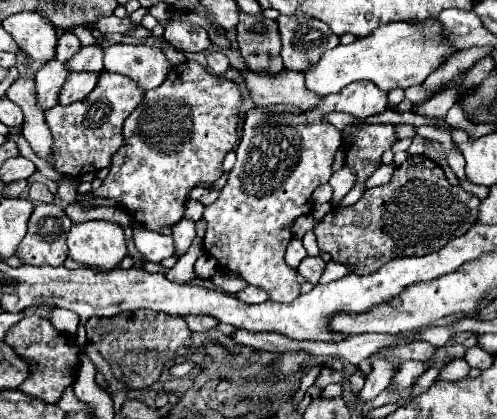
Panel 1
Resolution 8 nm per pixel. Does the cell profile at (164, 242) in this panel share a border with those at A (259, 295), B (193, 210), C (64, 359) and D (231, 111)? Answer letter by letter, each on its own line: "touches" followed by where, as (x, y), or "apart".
A: apart
B: apart
C: apart
D: touches (151, 229)

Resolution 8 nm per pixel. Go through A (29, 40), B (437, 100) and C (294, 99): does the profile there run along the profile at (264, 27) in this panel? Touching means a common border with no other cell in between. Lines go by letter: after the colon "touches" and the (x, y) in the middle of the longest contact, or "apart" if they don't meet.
A: apart
B: apart
C: touches (264, 70)

